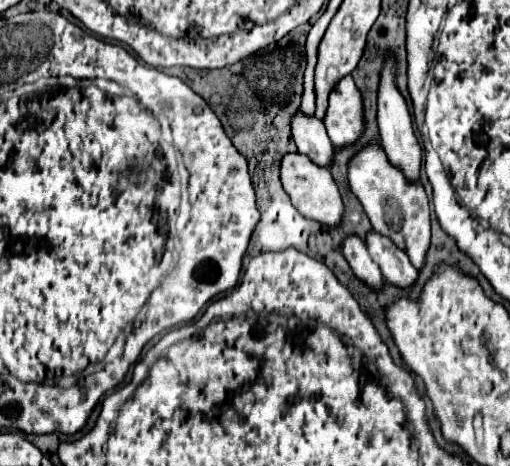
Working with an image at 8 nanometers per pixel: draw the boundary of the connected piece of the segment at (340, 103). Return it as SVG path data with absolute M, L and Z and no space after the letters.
M346 75L330 93L324 115L330 141L336 147L354 143L362 133L362 99L350 75Z

